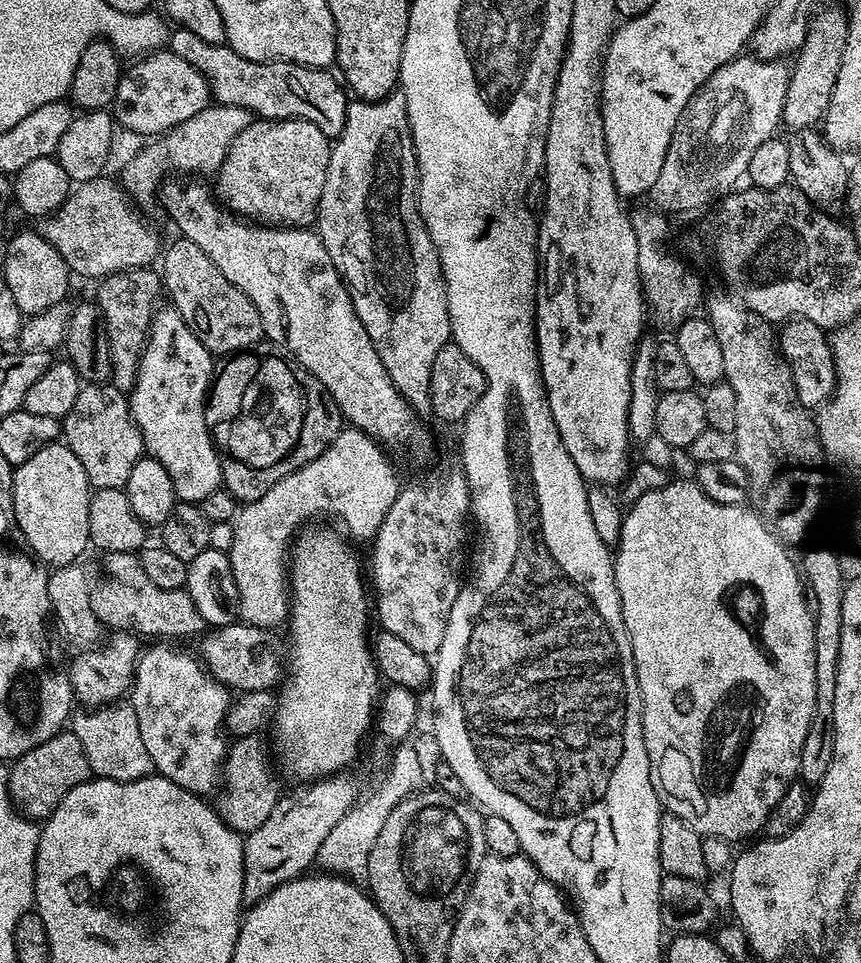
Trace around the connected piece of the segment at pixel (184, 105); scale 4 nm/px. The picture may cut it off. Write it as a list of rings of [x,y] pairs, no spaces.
[[[157,50],[137,59],[132,69],[125,71],[118,82],[110,111],[115,123],[126,131],[136,131],[143,138],[156,138],[174,126],[194,118],[198,110],[208,107],[210,93],[206,78],[170,50]]]

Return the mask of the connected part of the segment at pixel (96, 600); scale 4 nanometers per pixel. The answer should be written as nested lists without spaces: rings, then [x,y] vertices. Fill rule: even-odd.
[[[110,552],[103,557],[104,560],[104,581],[97,583],[92,589],[92,597],[90,598],[90,606],[94,606],[94,614],[100,619],[101,625],[108,624],[112,630],[119,630],[124,634],[135,634],[137,637],[156,636],[152,638],[163,638],[168,642],[184,642],[187,636],[199,637],[205,631],[206,625],[202,614],[198,614],[198,610],[194,607],[194,602],[190,598],[190,594],[184,588],[178,590],[162,590],[162,586],[158,586],[154,582],[150,582],[150,578],[142,571],[140,558],[134,552]]]

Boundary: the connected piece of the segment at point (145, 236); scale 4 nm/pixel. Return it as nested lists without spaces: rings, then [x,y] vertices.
[[[102,175],[90,182],[76,184],[74,191],[62,201],[59,208],[47,213],[39,221],[38,232],[59,254],[69,273],[103,278],[122,270],[149,267],[161,255],[162,243],[156,237],[155,230],[140,217],[139,211],[141,209],[115,179]]]

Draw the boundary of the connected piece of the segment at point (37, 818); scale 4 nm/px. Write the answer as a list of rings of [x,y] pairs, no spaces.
[[[65,730],[54,734],[54,738],[46,738],[42,746],[34,746],[34,750],[14,761],[8,773],[8,796],[21,816],[27,816],[33,822],[43,822],[74,786],[84,784],[91,776],[90,762],[86,762],[82,742],[78,742],[72,731]]]

